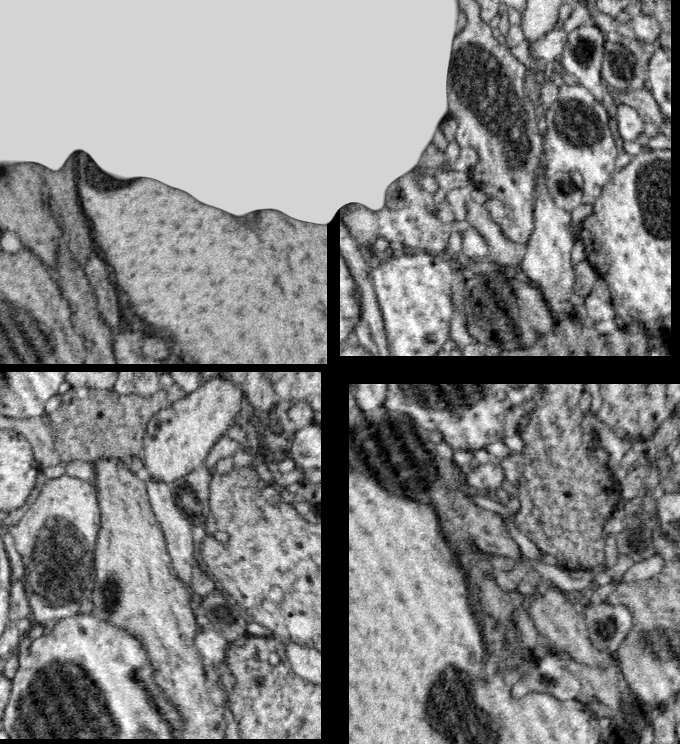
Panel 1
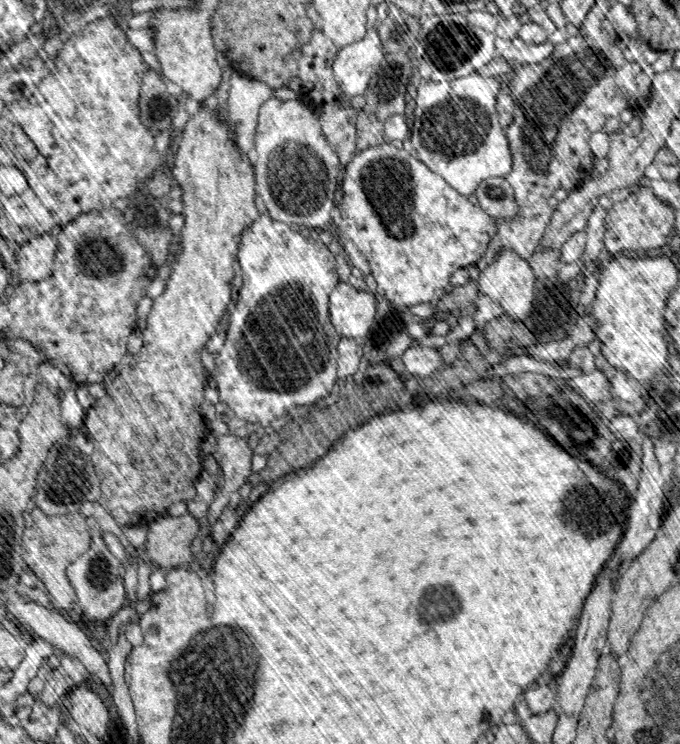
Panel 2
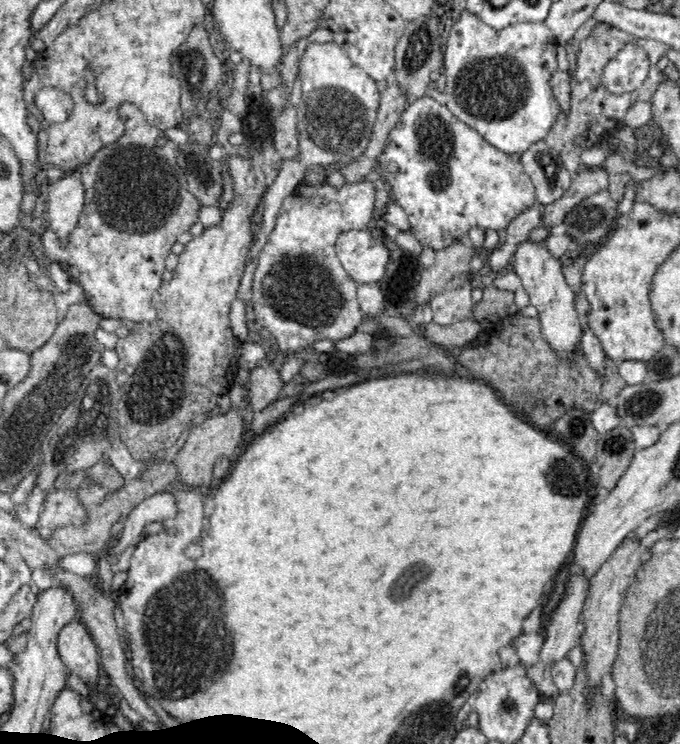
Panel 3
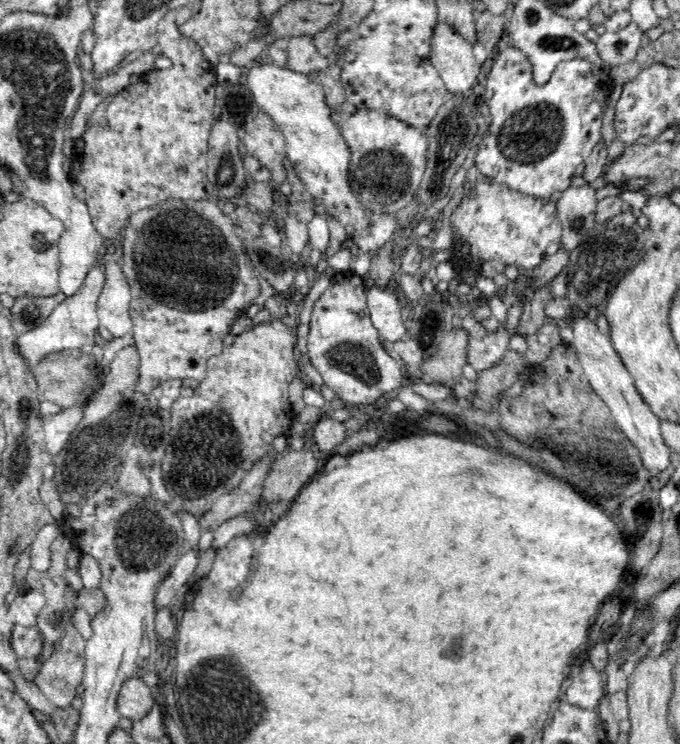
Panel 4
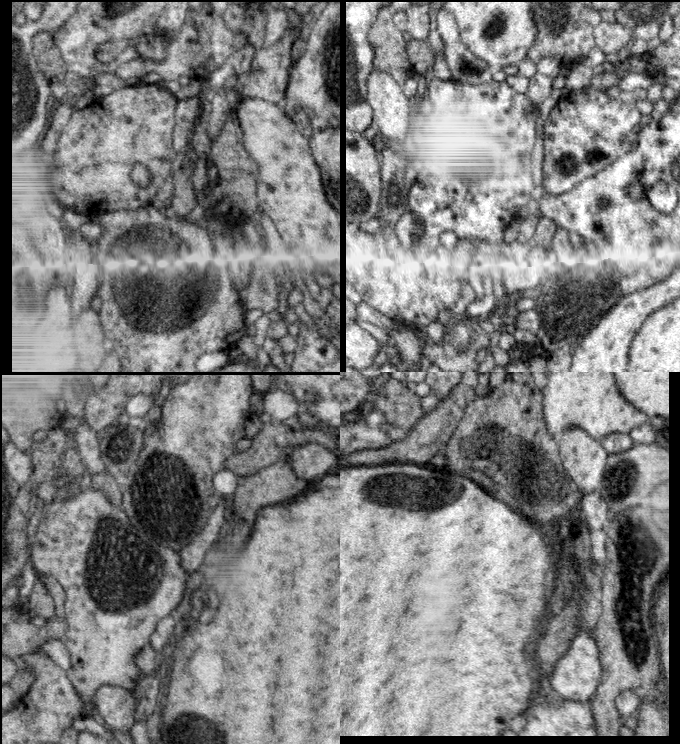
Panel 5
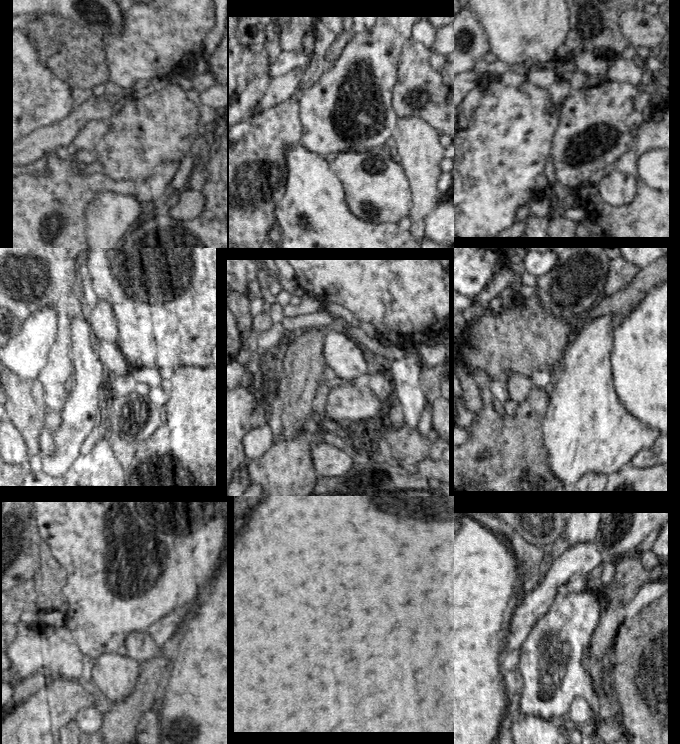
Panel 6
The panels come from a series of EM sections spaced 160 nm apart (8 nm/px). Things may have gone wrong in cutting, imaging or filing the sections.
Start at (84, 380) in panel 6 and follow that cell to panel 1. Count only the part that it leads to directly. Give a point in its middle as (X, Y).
(309, 665)

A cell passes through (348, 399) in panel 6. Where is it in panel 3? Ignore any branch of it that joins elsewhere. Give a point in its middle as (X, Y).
(302, 294)

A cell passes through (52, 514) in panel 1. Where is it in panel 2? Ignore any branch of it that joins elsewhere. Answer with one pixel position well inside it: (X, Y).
(297, 166)

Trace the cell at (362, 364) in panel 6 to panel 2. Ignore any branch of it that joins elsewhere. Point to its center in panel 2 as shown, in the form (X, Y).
(354, 312)

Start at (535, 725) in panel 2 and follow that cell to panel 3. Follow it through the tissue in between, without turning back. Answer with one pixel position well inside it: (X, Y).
(565, 633)

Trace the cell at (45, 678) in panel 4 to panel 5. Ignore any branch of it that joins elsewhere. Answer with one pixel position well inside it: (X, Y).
(52, 704)

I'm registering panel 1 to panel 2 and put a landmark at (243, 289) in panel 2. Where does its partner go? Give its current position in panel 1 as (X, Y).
(103, 693)

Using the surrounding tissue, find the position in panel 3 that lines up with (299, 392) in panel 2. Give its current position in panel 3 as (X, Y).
(312, 317)

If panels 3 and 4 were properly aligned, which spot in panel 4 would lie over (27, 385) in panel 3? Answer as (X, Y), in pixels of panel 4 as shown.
(69, 438)

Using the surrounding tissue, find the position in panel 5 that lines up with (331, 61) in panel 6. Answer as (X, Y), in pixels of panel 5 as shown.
(314, 37)

